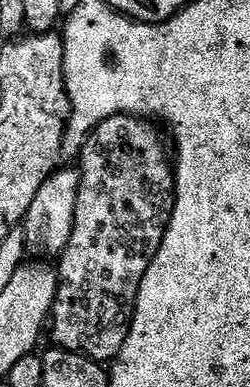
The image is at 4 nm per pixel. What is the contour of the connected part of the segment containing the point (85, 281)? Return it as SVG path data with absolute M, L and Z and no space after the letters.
M119 114L99 122L95 130L80 149L78 155L78 169L80 171L80 191L78 192L78 204L74 208L74 232L70 232L70 244L58 259L59 284L57 288L56 302L53 304L50 317L50 330L52 338L57 347L61 350L72 350L75 354L85 354L101 364L111 363L118 356L122 344L126 344L128 328L132 325L132 317L136 311L136 301L142 280L166 236L166 228L172 219L172 209L176 203L176 172L173 159L170 157L170 150L164 147L165 135L153 125L149 119L130 114Z

